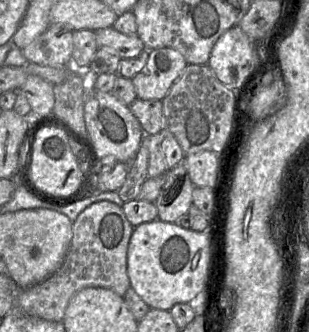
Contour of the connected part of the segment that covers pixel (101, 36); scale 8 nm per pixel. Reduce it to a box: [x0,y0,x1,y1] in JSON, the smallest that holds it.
[94,27,146,59]

